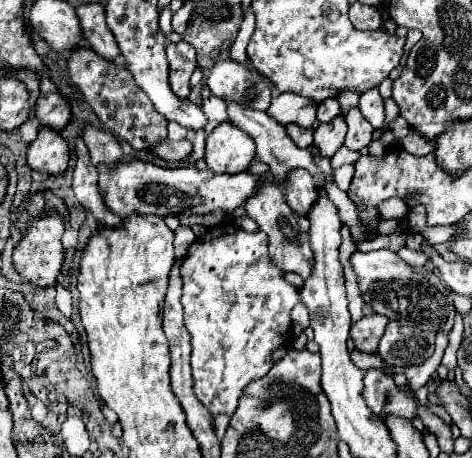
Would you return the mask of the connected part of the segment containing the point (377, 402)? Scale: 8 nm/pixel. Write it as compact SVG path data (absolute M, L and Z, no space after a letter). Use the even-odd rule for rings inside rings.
M367 369L363 381L363 397L375 415L393 413L405 419L413 419L417 415L417 405L407 395L403 395L393 383L393 379L385 375L381 369Z

